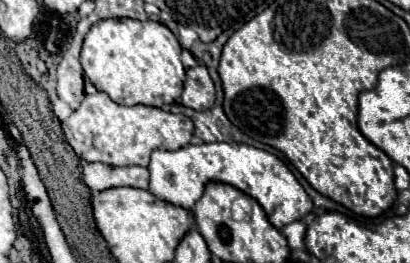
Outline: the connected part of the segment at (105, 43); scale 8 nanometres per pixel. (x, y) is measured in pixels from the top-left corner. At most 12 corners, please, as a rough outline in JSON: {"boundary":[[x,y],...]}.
{"boundary":[[153,20],[91,26],[81,66],[123,106],[181,96],[177,36]]}

